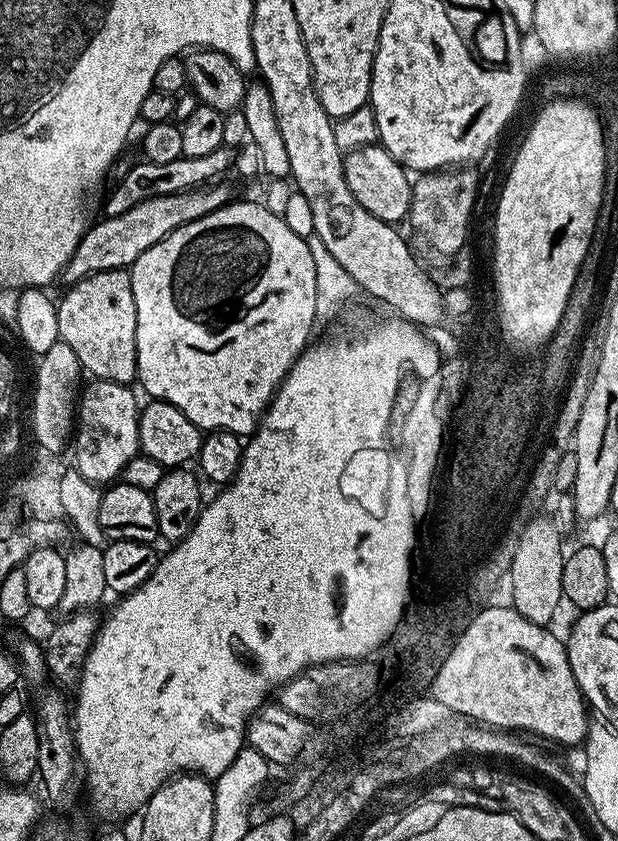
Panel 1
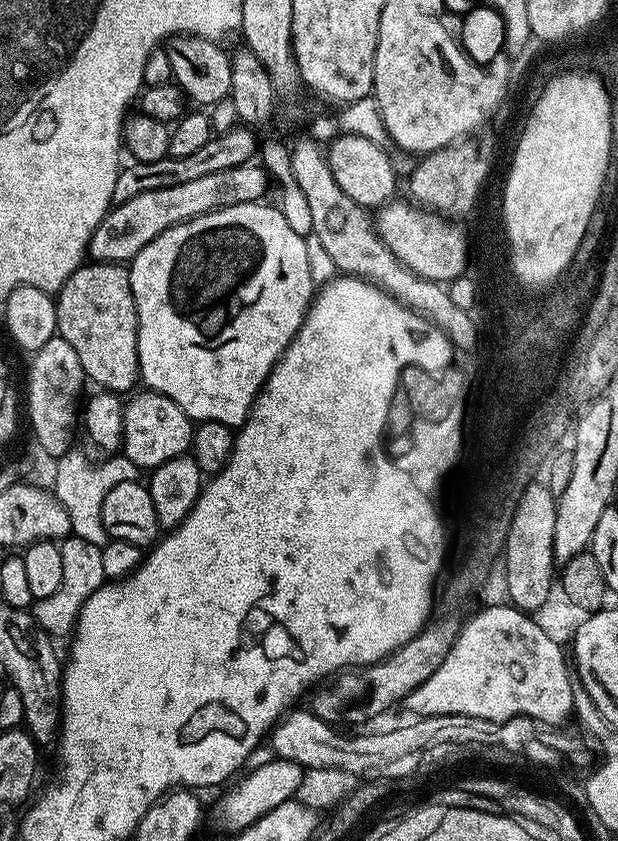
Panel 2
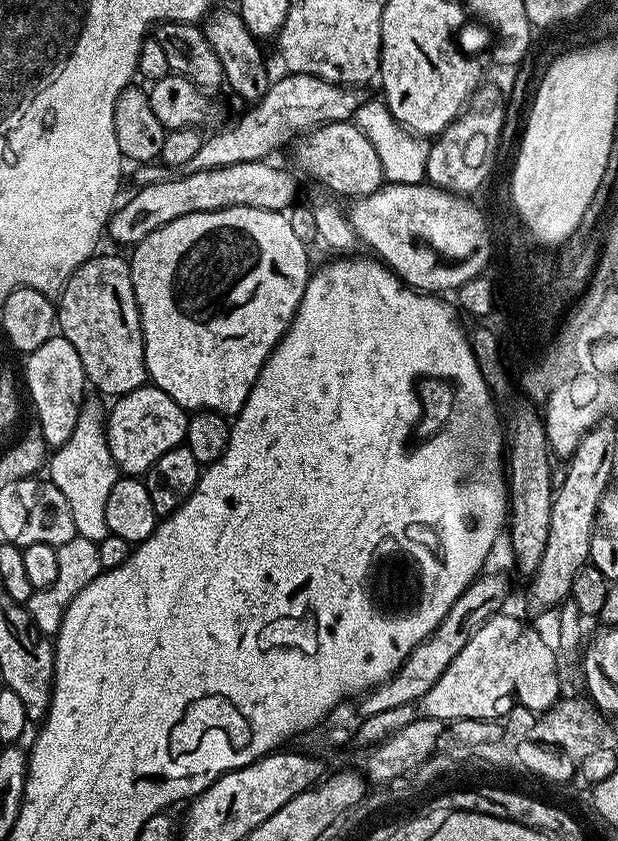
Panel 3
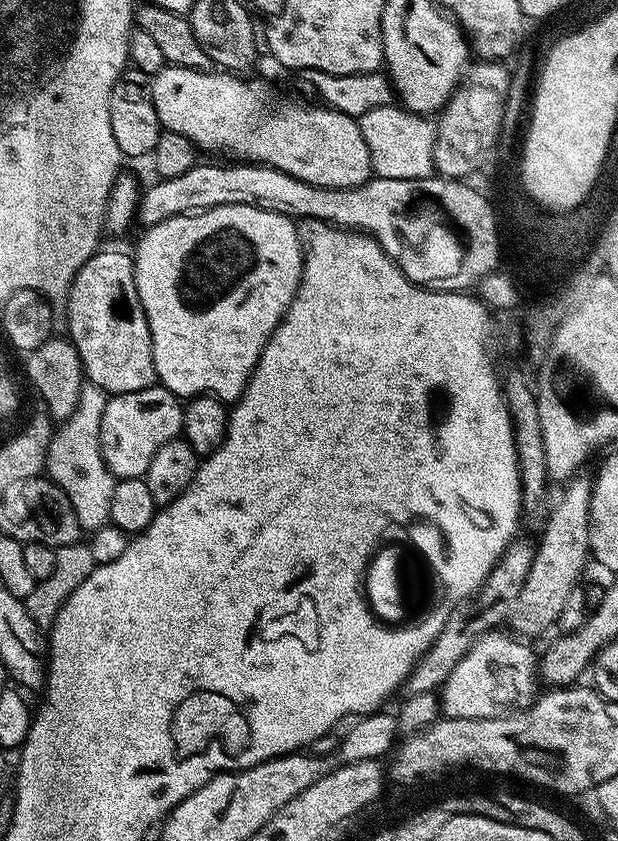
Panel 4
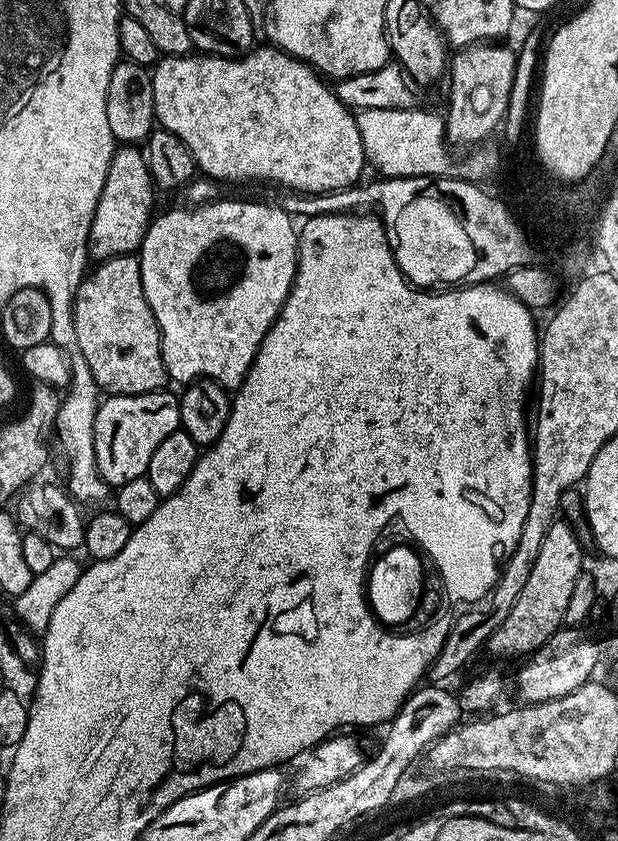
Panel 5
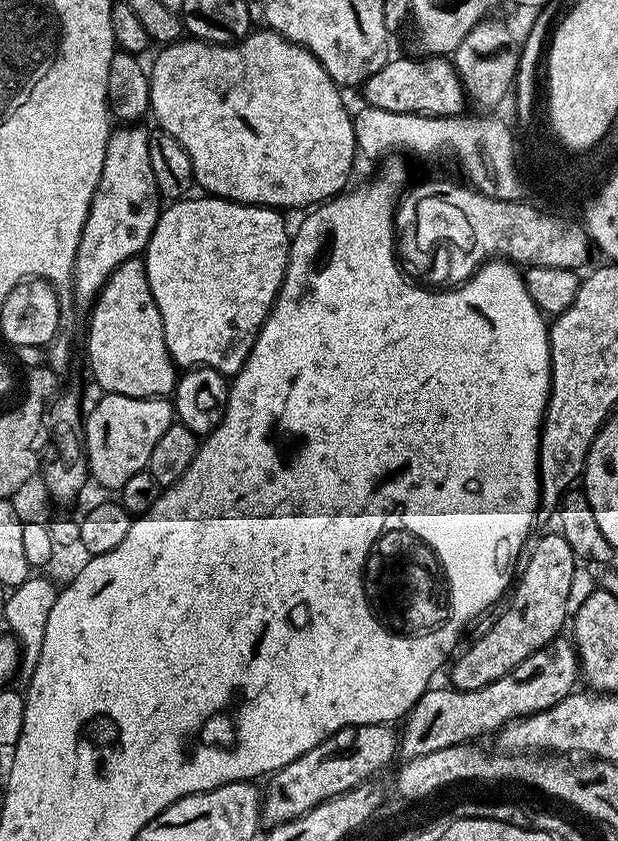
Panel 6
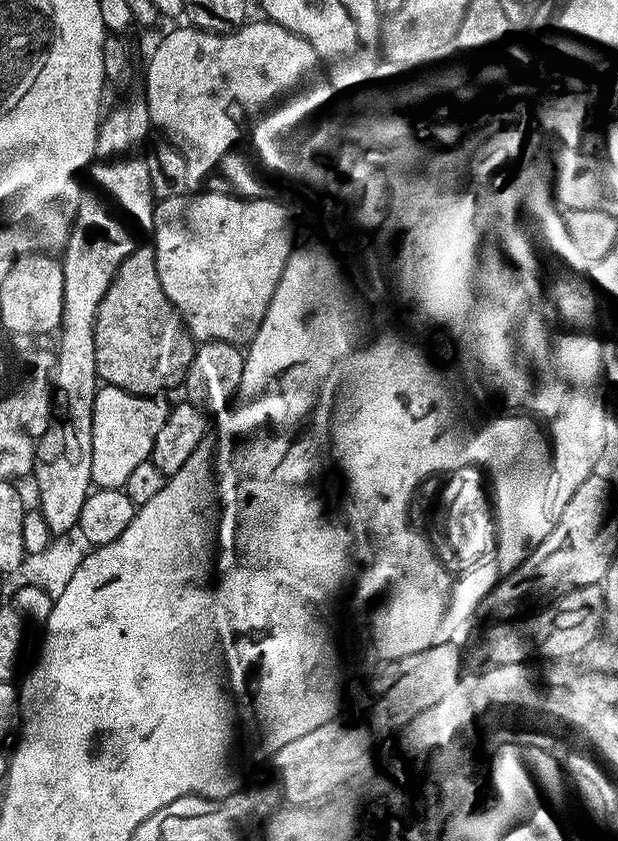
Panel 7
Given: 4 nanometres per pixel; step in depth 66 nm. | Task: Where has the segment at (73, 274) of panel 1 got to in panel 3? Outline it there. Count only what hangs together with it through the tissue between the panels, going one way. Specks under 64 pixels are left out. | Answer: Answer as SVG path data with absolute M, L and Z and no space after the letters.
M267 159L251 160L250 162L234 162L234 166L218 166L218 170L185 171L183 174L173 175L162 182L154 182L145 188L136 188L128 201L121 203L112 213L108 221L107 235L113 236L120 244L134 246L146 238L146 234L154 234L166 222L174 222L174 218L182 218L186 214L195 212L213 212L223 208L257 208L271 212L287 213L297 203L296 180L284 168L275 168Z

